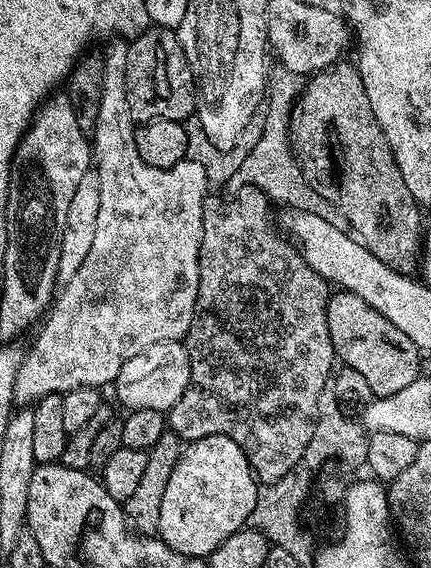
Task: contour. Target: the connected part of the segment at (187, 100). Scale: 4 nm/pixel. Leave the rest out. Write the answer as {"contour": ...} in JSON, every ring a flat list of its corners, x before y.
{"contour":[[150,26,129,43,125,86,128,90,129,116,136,124,154,120,184,122,195,113,194,75,173,29]]}

